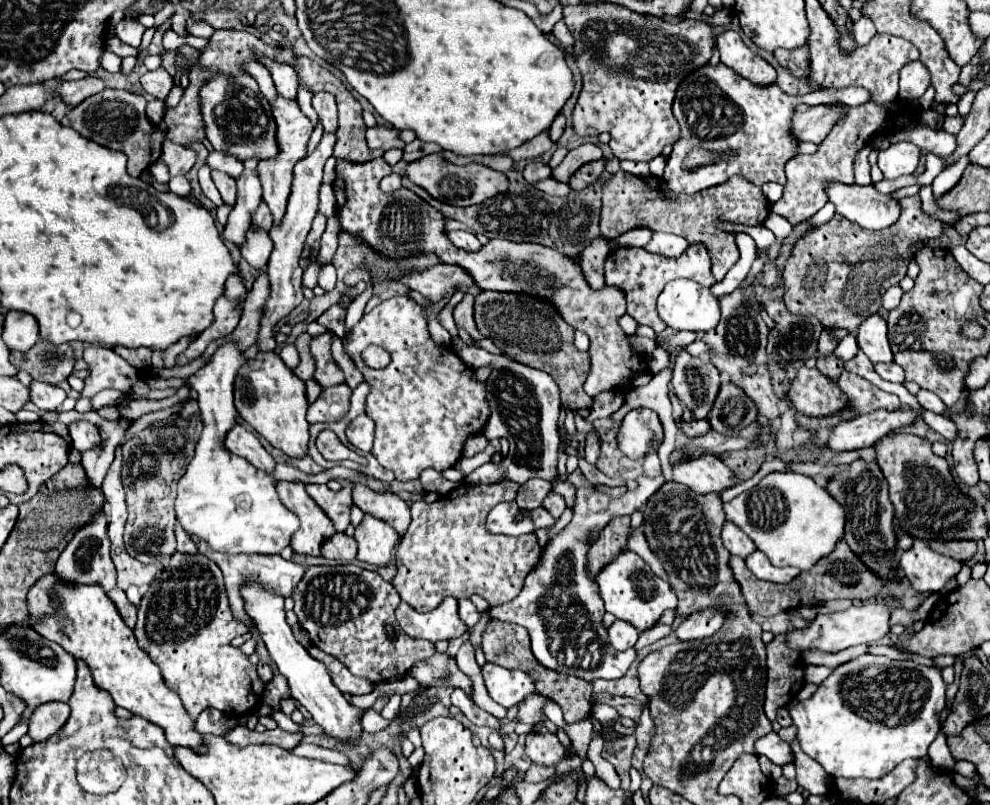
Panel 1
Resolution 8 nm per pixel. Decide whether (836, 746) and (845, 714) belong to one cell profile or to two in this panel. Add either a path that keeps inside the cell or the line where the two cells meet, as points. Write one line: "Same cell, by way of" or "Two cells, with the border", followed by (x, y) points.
Same cell, by way of (831, 747)

